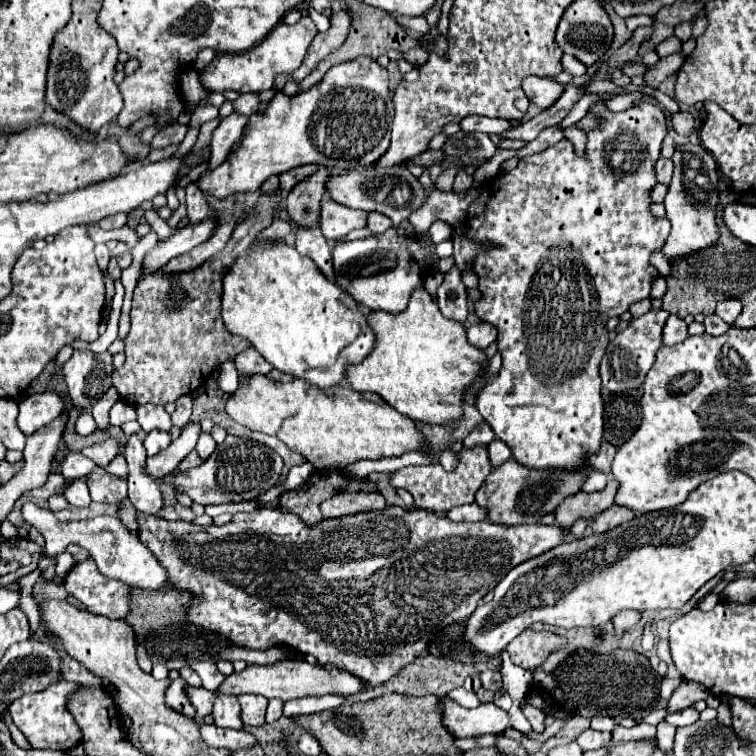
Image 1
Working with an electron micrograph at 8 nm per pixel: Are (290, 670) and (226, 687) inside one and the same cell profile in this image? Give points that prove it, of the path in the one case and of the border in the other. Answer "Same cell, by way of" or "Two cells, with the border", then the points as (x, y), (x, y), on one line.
Same cell, by way of (237, 682)

